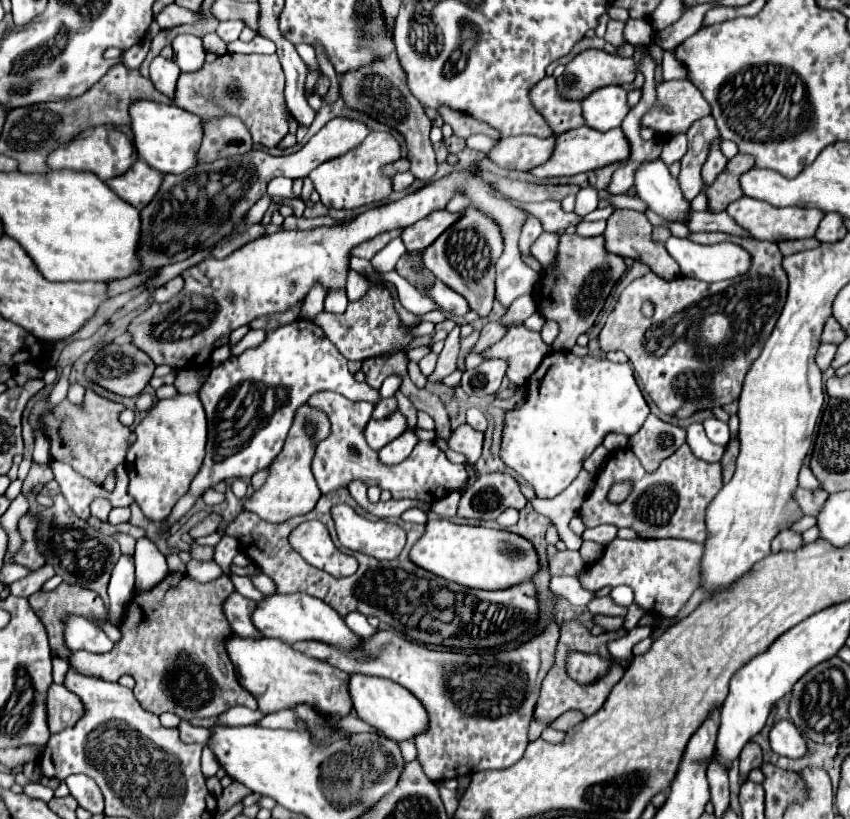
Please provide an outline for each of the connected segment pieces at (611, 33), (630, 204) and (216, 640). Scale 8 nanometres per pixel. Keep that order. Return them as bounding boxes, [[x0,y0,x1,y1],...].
[[604,19,626,47],[610,195,646,211],[72,573,256,719]]

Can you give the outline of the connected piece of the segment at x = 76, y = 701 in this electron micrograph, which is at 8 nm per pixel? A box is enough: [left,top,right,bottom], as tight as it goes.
[46,683,84,733]

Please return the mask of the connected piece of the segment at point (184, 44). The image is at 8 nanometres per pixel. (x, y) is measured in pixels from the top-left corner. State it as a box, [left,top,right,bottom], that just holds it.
[172,35,206,71]

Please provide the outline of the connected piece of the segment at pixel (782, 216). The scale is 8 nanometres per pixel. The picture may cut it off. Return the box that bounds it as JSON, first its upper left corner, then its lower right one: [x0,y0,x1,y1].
[726,197,824,241]

